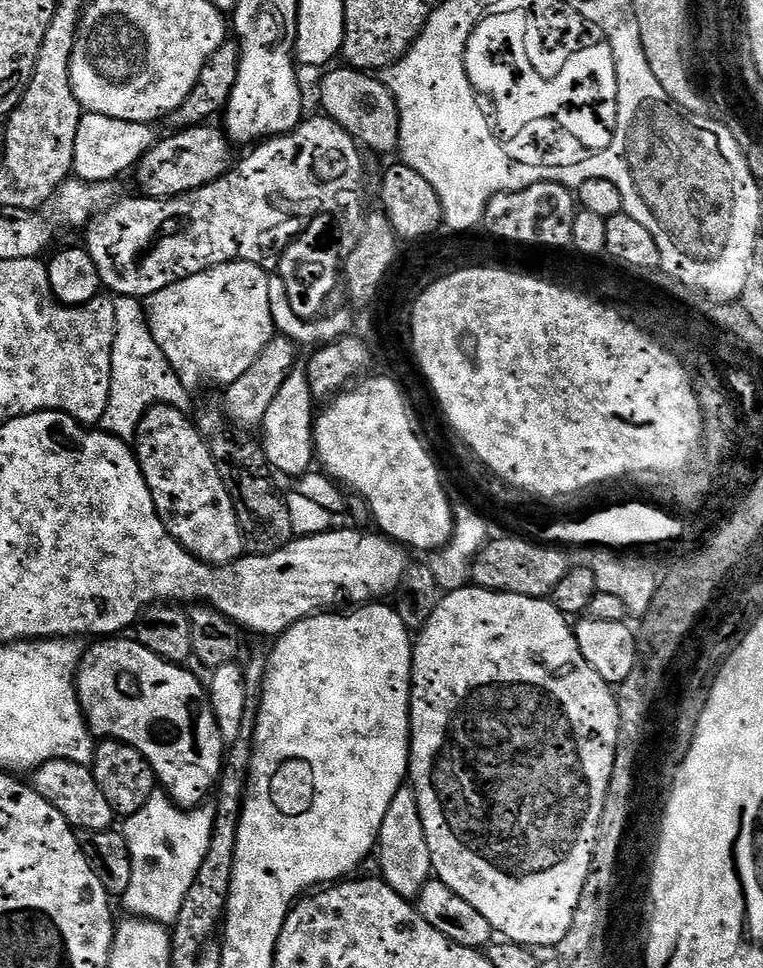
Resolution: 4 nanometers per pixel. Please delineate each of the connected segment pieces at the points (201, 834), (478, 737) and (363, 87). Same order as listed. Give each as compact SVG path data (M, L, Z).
M163 799L149 800L146 807L123 821L122 831L130 850L132 873L122 903L132 911L129 913L133 917L172 926L185 915L184 904L210 850L216 806L208 802L187 809L173 804L171 799Z
M475 586L451 589L447 594L441 595L440 601L436 604L434 614L430 614L428 625L420 629L418 635L415 637L414 644L415 648L412 654L412 750L410 753L410 784L411 787L416 789L418 810L422 818L426 842L430 846L430 858L432 859L432 871L435 879L441 880L446 886L450 886L450 890L454 890L454 894L458 894L458 898L466 898L466 902L470 902L470 906L474 906L474 910L478 910L478 914L482 914L482 918L486 918L486 922L490 922L493 933L500 935L501 932L501 937L504 940L512 940L516 944L526 944L533 950L552 948L555 944L556 947L563 945L566 934L574 922L574 914L580 905L580 899L584 893L588 876L592 872L592 855L594 854L596 839L590 832L586 832L588 827L590 827L589 830L595 827L602 818L602 810L606 806L606 798L608 797L610 782L614 774L614 766L616 765L616 754L622 743L622 737L620 737L620 712L622 712L622 706L616 700L613 685L608 684L602 678L602 674L598 674L598 670L594 670L594 666L590 666L590 662L586 662L586 658L582 658L582 650L578 650L576 633L573 625L570 623L569 617L559 612L556 605L548 598L519 596L518 594L510 594L509 592L492 592L488 588L477 588Z
M351 66L343 67L333 67L328 70L333 72L323 73L324 81L320 84L323 115L338 122L338 126L346 129L356 139L356 143L365 149L395 153L400 142L400 111L387 83L383 79L375 80L372 77L375 75L367 71Z

